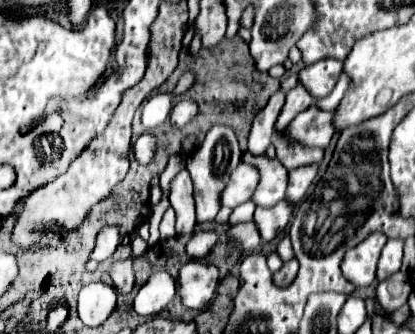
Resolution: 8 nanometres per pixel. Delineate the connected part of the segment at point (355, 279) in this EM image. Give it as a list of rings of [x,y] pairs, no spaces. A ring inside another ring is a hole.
[[[371,233],[365,241],[345,253],[341,271],[355,287],[367,287],[375,281],[377,261],[385,243],[387,237],[383,233]]]

